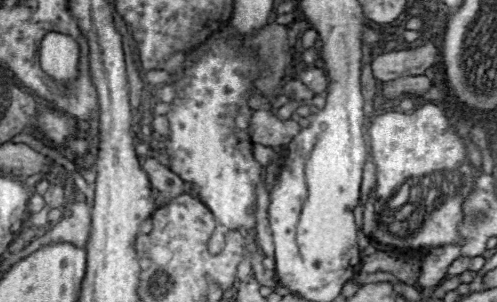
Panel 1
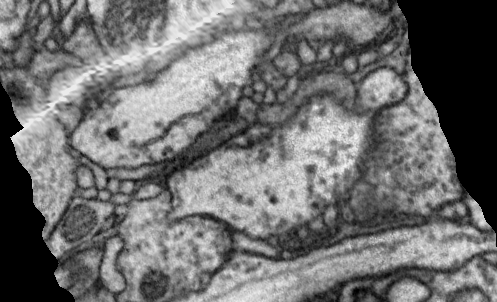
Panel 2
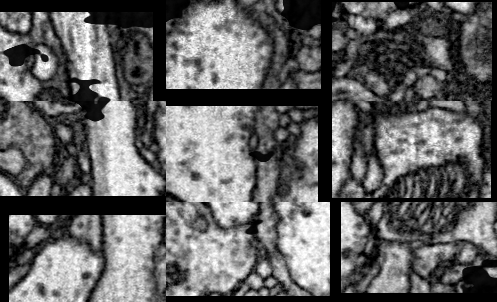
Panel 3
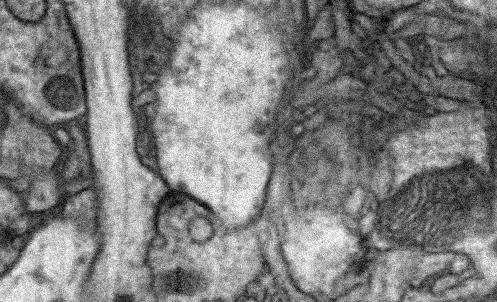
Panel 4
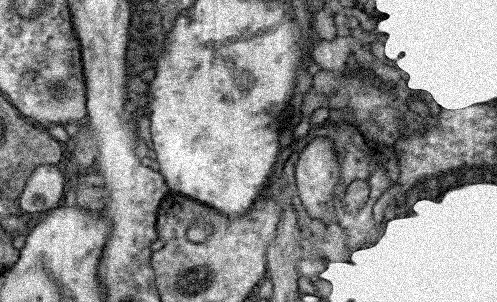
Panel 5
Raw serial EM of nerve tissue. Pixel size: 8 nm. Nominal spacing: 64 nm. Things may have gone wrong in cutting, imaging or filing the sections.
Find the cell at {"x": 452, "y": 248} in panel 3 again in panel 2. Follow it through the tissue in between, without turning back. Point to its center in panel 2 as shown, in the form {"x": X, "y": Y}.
{"x": 83, "y": 42}

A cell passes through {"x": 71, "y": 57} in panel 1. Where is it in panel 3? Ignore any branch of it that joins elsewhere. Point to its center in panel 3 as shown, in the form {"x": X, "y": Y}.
{"x": 45, "y": 67}

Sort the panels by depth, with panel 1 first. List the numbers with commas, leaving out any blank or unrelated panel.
1, 2, 3, 4, 5

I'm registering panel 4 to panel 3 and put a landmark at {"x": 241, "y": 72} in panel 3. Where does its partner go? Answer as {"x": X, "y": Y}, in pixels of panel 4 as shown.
{"x": 252, "y": 84}

